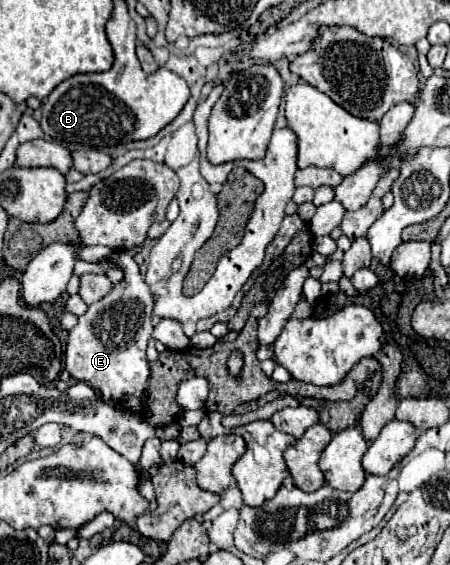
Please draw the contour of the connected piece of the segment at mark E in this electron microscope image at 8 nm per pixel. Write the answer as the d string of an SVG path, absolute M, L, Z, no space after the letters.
M119 251L113 253L109 261L113 261L125 273L125 277L115 283L103 299L89 305L87 313L81 315L79 323L71 329L65 351L65 369L71 373L71 377L89 381L103 399L119 399L123 401L123 407L143 413L149 381L149 361L145 357L145 349L153 331L153 293L131 255Z

